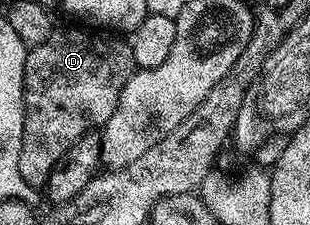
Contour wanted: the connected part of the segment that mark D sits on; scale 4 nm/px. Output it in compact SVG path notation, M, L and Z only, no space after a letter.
M71 27L68 31L55 29L43 44L32 47L27 52L23 66L23 140L19 168L21 177L30 187L46 188L47 178L64 153L81 136L107 124L109 117L113 117L113 109L117 109L121 89L125 89L129 77L136 70L134 49L126 38L100 33L95 29L87 30L91 31L82 31L79 27Z

